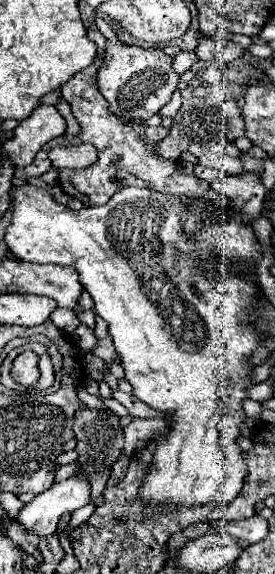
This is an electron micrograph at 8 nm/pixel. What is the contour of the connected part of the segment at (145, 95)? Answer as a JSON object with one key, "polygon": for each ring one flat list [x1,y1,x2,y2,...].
{"polygon":[[101,17,96,19,96,26,106,37,106,55,98,69,98,87,106,101,110,103,110,111,114,115,126,117,126,119,148,119,154,113,158,113,172,97,174,89,178,87,178,73,172,69,172,59,160,51,160,49,142,49,124,45,116,34]]}

